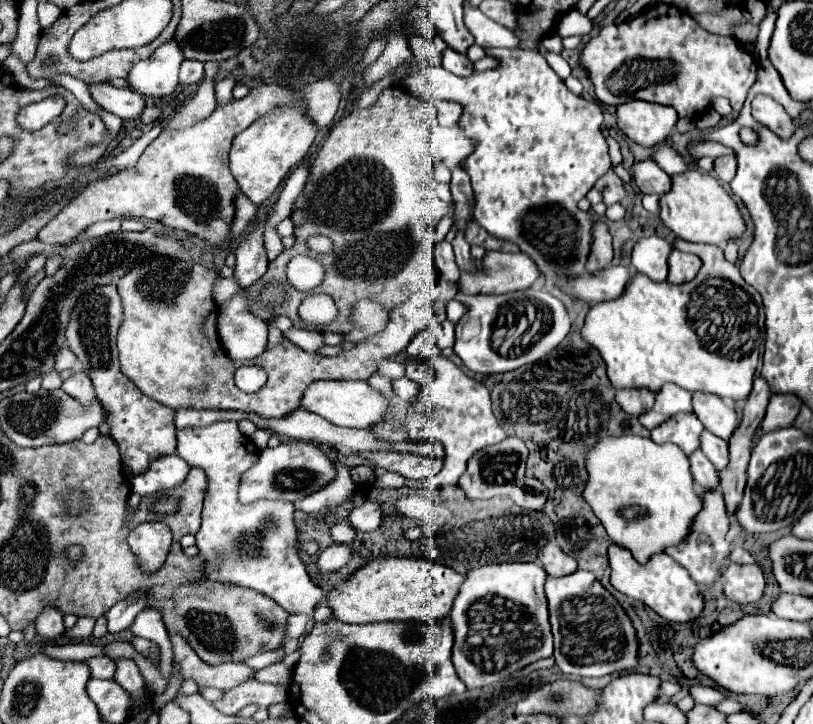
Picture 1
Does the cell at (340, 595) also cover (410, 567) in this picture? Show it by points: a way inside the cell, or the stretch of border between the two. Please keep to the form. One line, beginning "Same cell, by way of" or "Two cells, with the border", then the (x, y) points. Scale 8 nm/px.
Same cell, by way of (353, 598), (405, 567)

